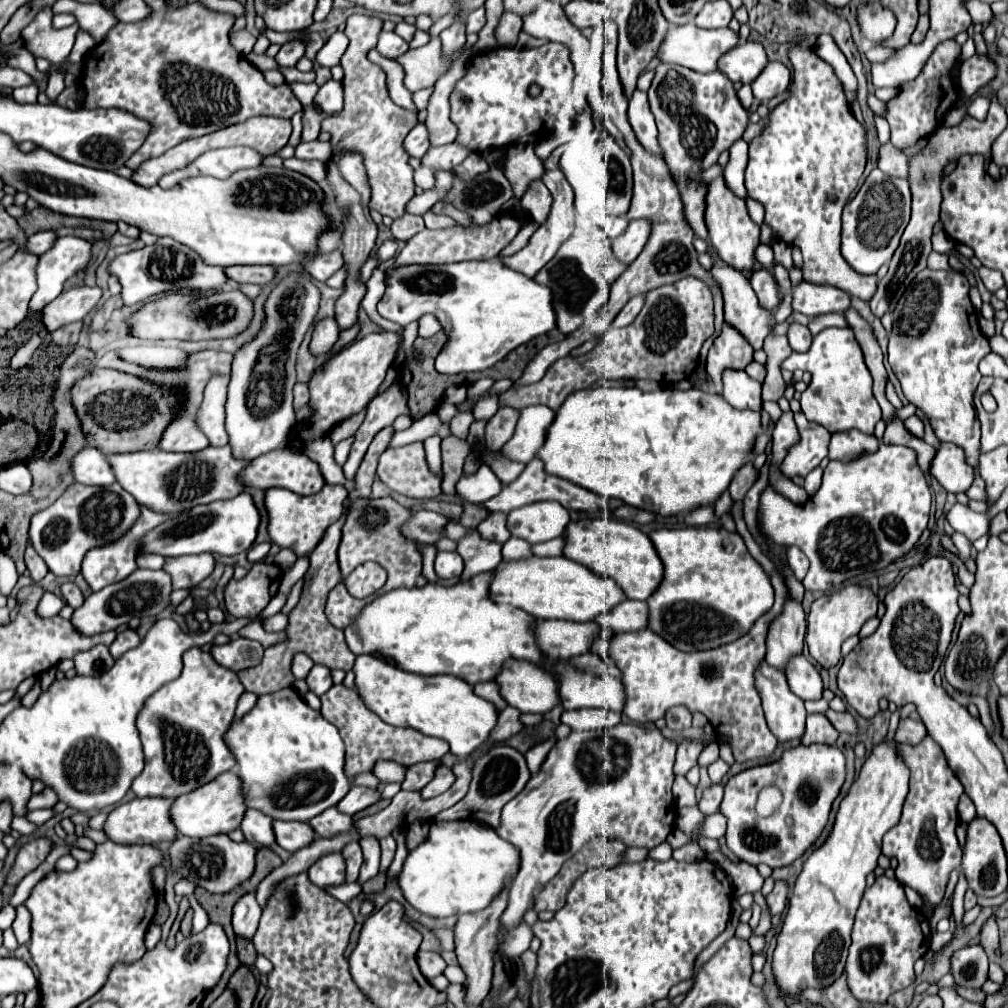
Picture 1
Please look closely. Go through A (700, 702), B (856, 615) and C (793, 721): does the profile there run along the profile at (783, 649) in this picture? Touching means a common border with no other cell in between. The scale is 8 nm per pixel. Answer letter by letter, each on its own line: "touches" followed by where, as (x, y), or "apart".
A: touches (769, 626)
B: touches (806, 630)
C: touches (773, 666)

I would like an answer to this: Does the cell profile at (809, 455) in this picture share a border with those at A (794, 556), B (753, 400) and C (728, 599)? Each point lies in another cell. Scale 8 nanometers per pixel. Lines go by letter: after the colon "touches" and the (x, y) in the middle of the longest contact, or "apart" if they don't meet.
A: apart
B: apart
C: apart

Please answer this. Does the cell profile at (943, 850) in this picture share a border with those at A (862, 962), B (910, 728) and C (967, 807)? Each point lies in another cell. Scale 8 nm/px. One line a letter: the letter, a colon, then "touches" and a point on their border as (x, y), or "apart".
A: touches (900, 882)
B: touches (911, 744)
C: touches (957, 806)

